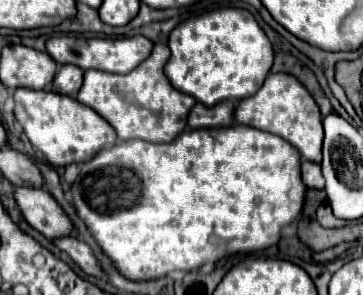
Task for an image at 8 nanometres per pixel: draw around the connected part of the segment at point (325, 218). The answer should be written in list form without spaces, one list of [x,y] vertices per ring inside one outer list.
[[[322,203],[322,205],[318,207],[316,217],[318,217],[318,223],[320,223],[322,227],[342,227],[342,219],[334,217],[334,213],[332,213],[332,209],[330,209],[328,203]]]

